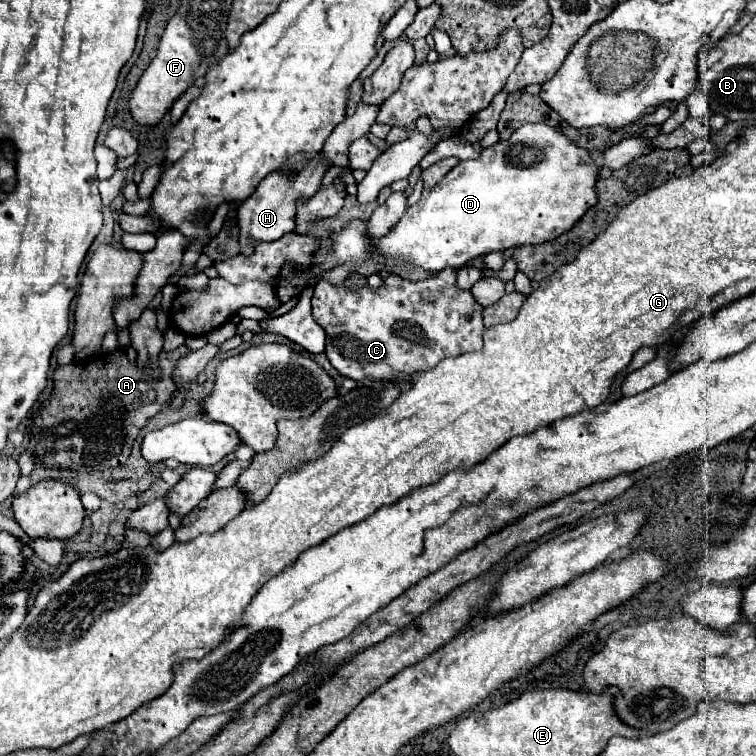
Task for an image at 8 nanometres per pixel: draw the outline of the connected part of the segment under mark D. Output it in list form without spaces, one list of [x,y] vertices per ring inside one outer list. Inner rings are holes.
[[[525,124],[517,128],[509,140],[501,140],[489,148],[483,148],[479,158],[459,162],[439,184],[425,188],[421,200],[405,210],[401,220],[381,238],[369,234],[369,220],[349,220],[339,232],[331,232],[331,258],[339,266],[355,270],[365,262],[379,266],[377,274],[395,274],[389,270],[389,262],[395,268],[421,268],[425,272],[441,272],[445,268],[461,268],[467,260],[485,256],[495,250],[507,250],[523,244],[543,244],[563,232],[595,204],[595,182],[599,168],[591,160],[585,148],[575,146],[563,134],[555,132],[547,124]]]

